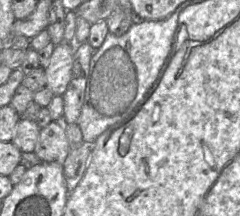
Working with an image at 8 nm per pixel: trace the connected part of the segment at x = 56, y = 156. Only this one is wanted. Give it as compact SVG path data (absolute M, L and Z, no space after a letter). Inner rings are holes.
M52 121L40 130L34 153L41 162L63 165L69 153L69 143L62 121Z

